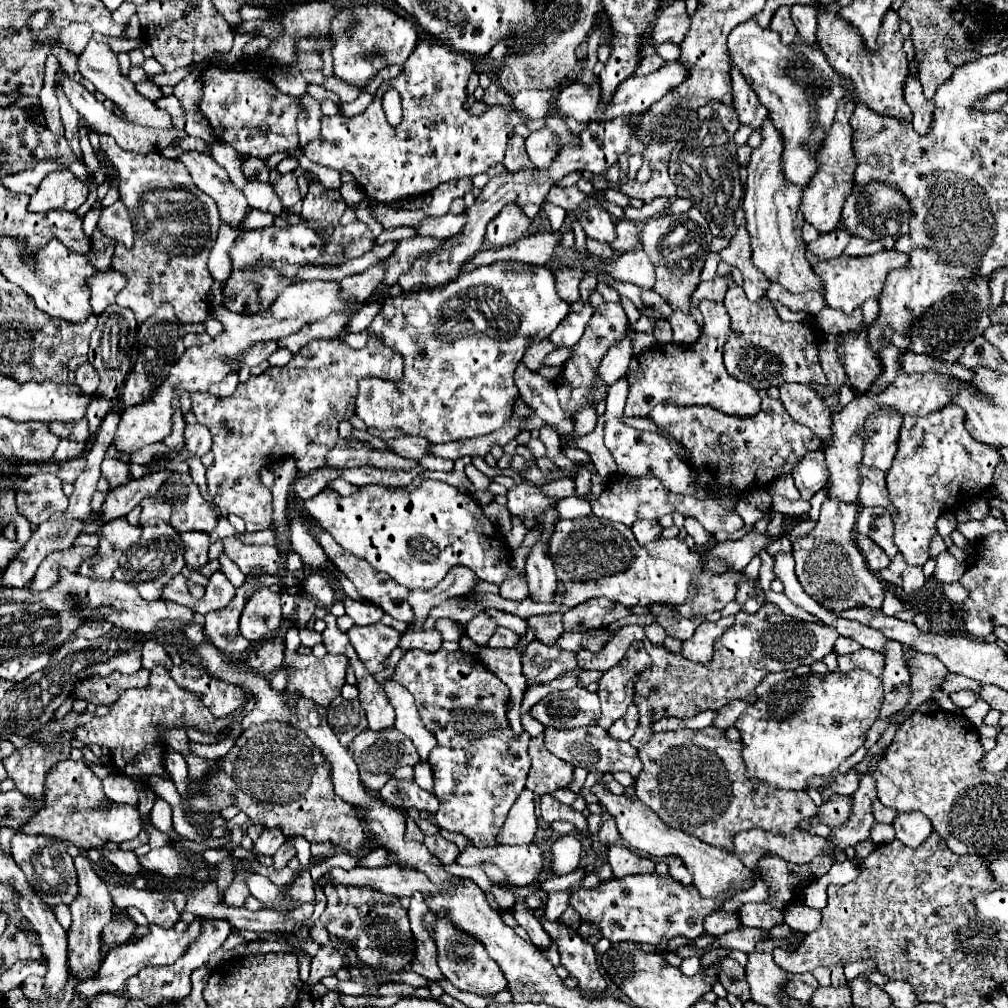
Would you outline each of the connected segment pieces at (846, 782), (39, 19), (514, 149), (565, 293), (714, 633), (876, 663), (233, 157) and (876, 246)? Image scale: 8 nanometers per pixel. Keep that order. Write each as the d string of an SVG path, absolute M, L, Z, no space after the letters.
M862 762L858 764L856 770L850 770L850 772L844 774L844 776L838 774L838 776L834 778L834 782L832 782L828 788L822 790L824 802L830 802L834 794L848 794L848 796L850 796L850 794L858 788L858 772L860 772L860 770L864 770L864 764L862 764Z
M36 10L30 18L28 18L28 28L32 32L40 32L48 22L52 22L52 12L50 10Z
M512 136L508 142L506 158L504 158L504 166L508 172L520 172L520 170L532 168L532 162L528 160L528 154L522 148L524 148L524 138Z
M558 268L554 270L554 274L556 274L556 286L558 286L560 298L564 298L568 304L574 304L576 300L580 300L578 284L584 278L586 268Z
M726 616L718 622L702 622L696 628L694 636L688 642L684 642L682 654L694 662L708 662L714 652L714 642L734 624L734 618L736 616Z
M860 648L858 652L854 654L848 654L848 656L838 656L838 670L842 672L848 672L852 668L866 668L870 670L872 674L880 676L882 670L884 670L884 654L880 652L872 652L868 648Z
M216 142L216 144L212 146L212 158L214 158L222 168L228 170L228 176L230 176L232 182L236 182L236 188L238 188L238 190L244 190L242 186L248 184L248 178L246 178L244 172L242 172L242 160L240 160L240 156L236 154L236 150L232 150L232 146L228 146L228 144L224 144L224 142Z
M852 236L852 240L848 242L844 254L846 256L868 256L868 254L876 254L880 250L884 250L880 242L870 242L870 240L862 240L862 238Z

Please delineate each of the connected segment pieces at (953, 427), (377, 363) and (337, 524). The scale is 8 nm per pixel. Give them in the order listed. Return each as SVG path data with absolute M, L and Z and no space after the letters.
M946 406L940 412L914 418L904 416L898 452L892 468L886 472L886 488L894 504L894 544L908 564L922 566L928 556L928 542L936 534L936 520L942 512L966 506L974 494L982 494L994 482L994 468L1004 462L1002 456L976 442L964 428L966 412L960 406Z
M342 338L330 340L312 340L284 368L268 368L260 376L250 376L248 382L240 384L232 398L216 398L212 394L194 394L192 412L198 418L198 424L206 426L212 436L214 464L206 470L208 492L214 498L218 508L224 508L230 514L240 516L246 522L248 532L260 532L272 524L272 494L260 482L258 470L270 462L270 458L280 460L282 456L296 458L298 475L310 474L320 468L326 460L328 450L336 446L338 424L354 416L354 402L358 394L358 384L362 378L380 378L390 382L400 382L404 378L402 358L378 342L366 344L362 350L350 348Z
M424 480L422 486L412 494L382 486L362 486L356 494L344 498L334 490L322 490L316 498L306 500L304 508L320 522L326 532L332 534L332 538L344 550L370 562L376 570L386 572L398 584L428 584L428 588L434 588L448 574L450 568L460 564L476 566L476 576L494 584L502 584L510 576L526 578L526 572L520 572L510 564L512 554L506 538L484 516L480 504L470 494L464 494L446 482Z

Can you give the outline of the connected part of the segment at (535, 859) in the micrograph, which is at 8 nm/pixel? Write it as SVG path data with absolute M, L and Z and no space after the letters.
M536 844L528 846L486 846L476 848L468 846L458 854L456 864L460 866L482 866L496 864L504 874L506 882L498 882L496 886L502 890L510 890L510 886L528 886L538 880L538 872L548 866L548 860L542 858L542 852Z

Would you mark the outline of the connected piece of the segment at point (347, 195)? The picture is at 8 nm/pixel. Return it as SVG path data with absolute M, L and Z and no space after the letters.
M358 182L342 184L342 186L340 186L340 192L342 192L342 198L344 198L346 206L348 206L348 208L352 208L352 210L356 210L356 208L358 208L358 204L360 204L360 200L364 198L364 190L360 188L360 184L358 184Z

